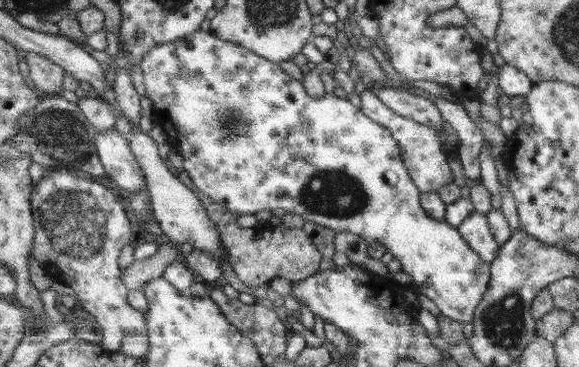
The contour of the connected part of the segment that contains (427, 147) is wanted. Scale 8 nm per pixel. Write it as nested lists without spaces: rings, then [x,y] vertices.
[[[369,87],[365,88],[359,96],[361,112],[371,118],[371,120],[385,126],[391,132],[391,136],[397,140],[397,144],[401,148],[401,154],[403,154],[405,168],[407,168],[409,176],[413,178],[413,182],[415,182],[420,192],[436,192],[437,189],[454,181],[445,156],[445,149],[442,147],[441,139],[439,139],[439,135],[437,135],[437,131],[433,127],[396,114],[383,101],[379,100],[375,94],[371,93]]]

